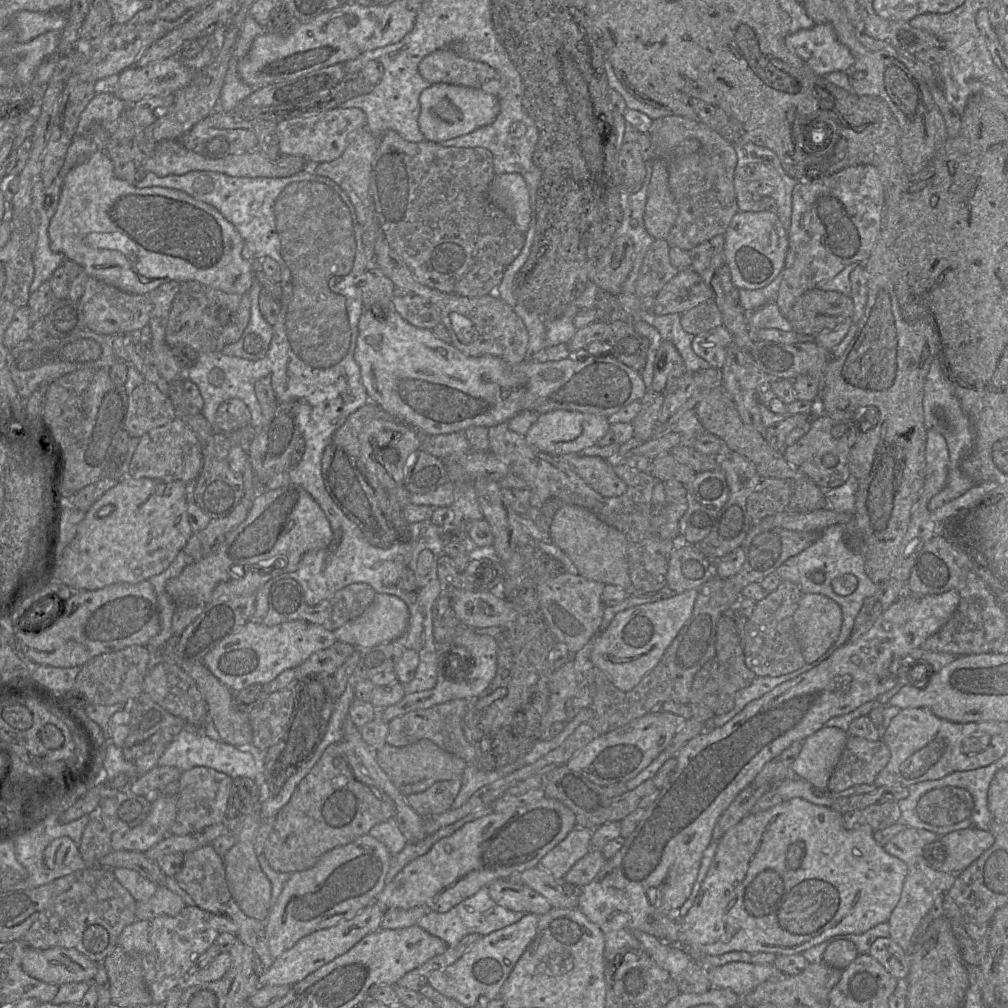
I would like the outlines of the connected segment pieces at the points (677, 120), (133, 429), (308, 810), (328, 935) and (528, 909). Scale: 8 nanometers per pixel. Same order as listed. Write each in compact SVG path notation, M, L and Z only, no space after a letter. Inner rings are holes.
M676 115L653 121L649 137L653 159L666 163L669 188L678 206L676 222L667 238L670 248L693 252L714 237L724 236L739 211L734 188L734 146L705 124ZM689 139L697 139L700 147L696 152L684 153L682 145Z
M145 381L129 394L124 430L131 438L141 437L176 418L169 395L162 393L156 384Z
M344 740L329 745L319 761L299 783L290 801L275 816L264 855L270 867L280 873L295 873L311 868L326 852L367 835L377 824L394 818L395 806L390 797L363 769L353 748Z
M373 902L351 919L302 937L293 947L275 958L271 967L258 977L259 986L294 985L301 981L315 970L349 951L365 936L381 929L385 911L382 906Z
M507 878L488 884L489 895L498 905L515 912L542 916L552 909L550 902L530 887Z

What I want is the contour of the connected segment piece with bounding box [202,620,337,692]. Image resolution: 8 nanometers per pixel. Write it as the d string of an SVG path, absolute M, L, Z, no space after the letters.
M250 620L205 654L202 663L223 685L238 692L252 684L269 683L283 671L298 667L313 653L332 646L336 641L333 631L305 620L274 626Z

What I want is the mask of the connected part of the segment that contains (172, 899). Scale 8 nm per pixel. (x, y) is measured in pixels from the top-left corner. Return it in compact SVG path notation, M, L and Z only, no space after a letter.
M158 886L156 893L146 901L137 902L137 920L151 920L158 916L178 915L187 905L184 900L166 886Z

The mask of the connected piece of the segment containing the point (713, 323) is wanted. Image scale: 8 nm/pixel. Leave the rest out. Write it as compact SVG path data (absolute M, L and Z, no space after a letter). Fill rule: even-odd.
M710 301L681 314L681 324L686 332L697 336L723 326L724 321L717 304Z

